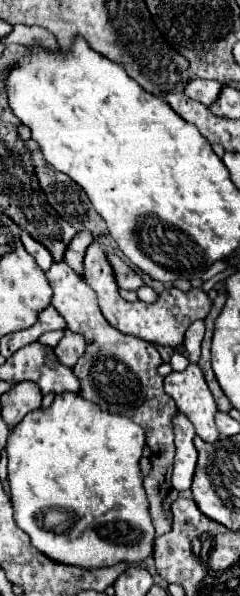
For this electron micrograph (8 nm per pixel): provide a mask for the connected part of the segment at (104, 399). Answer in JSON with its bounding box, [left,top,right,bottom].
[45,262,177,536]

